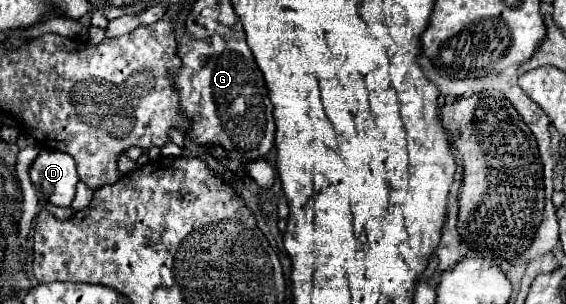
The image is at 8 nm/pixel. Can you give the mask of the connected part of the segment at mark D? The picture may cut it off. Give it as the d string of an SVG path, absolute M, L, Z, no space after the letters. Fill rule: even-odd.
M43 151L35 157L29 169L29 177L39 193L47 201L59 207L69 207L75 197L77 165L71 155L61 151Z

